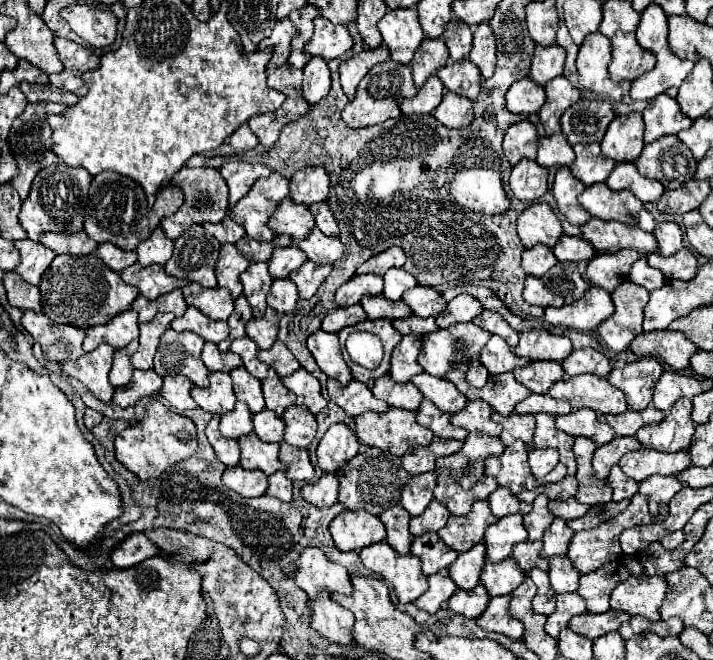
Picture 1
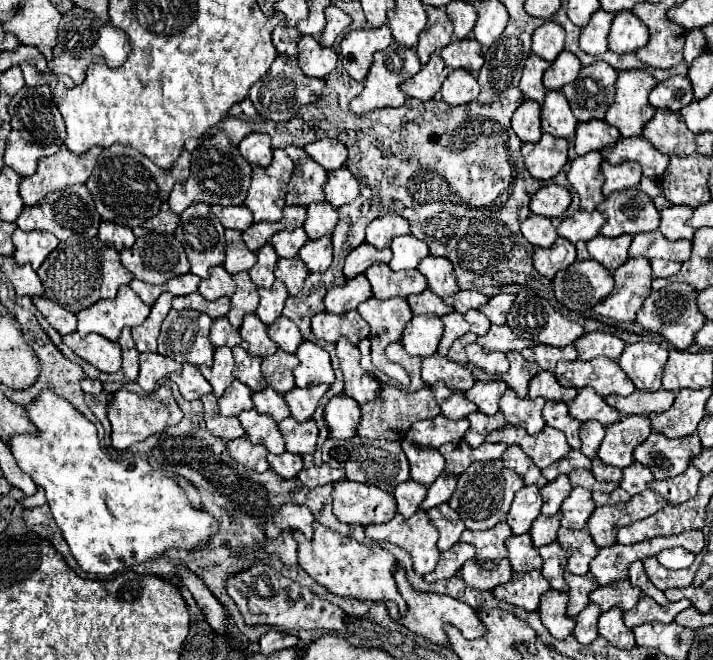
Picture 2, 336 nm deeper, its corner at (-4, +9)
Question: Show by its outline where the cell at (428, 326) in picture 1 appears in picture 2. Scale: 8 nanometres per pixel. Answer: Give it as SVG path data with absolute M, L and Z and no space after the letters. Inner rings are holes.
M426 289L426 291L420 293L420 295L412 295L412 297L408 297L408 303L410 303L410 309L412 309L414 315L434 313L434 315L442 317L442 315L448 315L448 313L454 311L454 309L448 307L438 295L434 295L430 289Z

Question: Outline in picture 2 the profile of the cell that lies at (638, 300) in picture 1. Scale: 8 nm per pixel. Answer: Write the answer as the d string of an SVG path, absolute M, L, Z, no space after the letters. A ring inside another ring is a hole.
M644 257L628 259L626 265L616 269L612 275L616 283L614 291L604 301L600 301L594 311L618 323L632 323L636 311L642 307L644 299L650 293L650 263Z

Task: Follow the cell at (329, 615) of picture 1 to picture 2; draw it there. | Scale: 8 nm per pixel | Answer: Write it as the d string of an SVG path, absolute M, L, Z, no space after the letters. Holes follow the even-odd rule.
M284 531L278 539L268 541L266 551L274 551L274 555L284 563L284 567L292 569L298 565L298 541L292 537L290 531Z

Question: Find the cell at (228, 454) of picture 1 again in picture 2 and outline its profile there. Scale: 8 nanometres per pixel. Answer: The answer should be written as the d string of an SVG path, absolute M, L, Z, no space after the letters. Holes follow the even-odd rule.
M204 395L202 397L204 403L204 419L206 419L206 427L214 437L220 437L222 441L232 441L232 439L240 439L244 437L244 429L240 425L240 421L236 417L222 417L218 411L218 401L216 397Z

